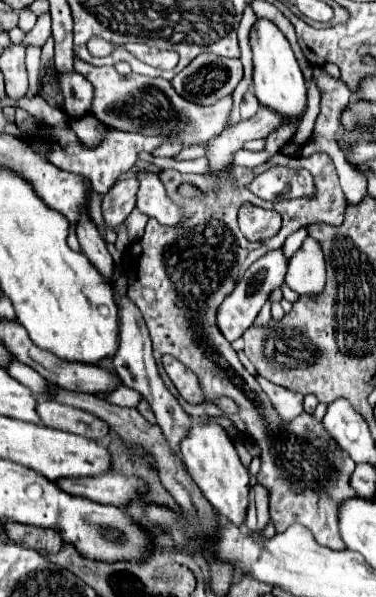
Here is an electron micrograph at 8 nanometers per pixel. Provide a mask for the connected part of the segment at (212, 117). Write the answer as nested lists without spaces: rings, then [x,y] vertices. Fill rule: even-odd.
[[[75,59],[75,71],[93,85],[93,115],[109,129],[175,137],[175,143],[181,143],[185,147],[203,145],[227,127],[233,109],[231,97],[225,97],[209,107],[189,103],[181,95],[177,95],[177,91],[165,79],[143,77],[137,73],[119,75],[113,67],[93,67],[81,59]]]

